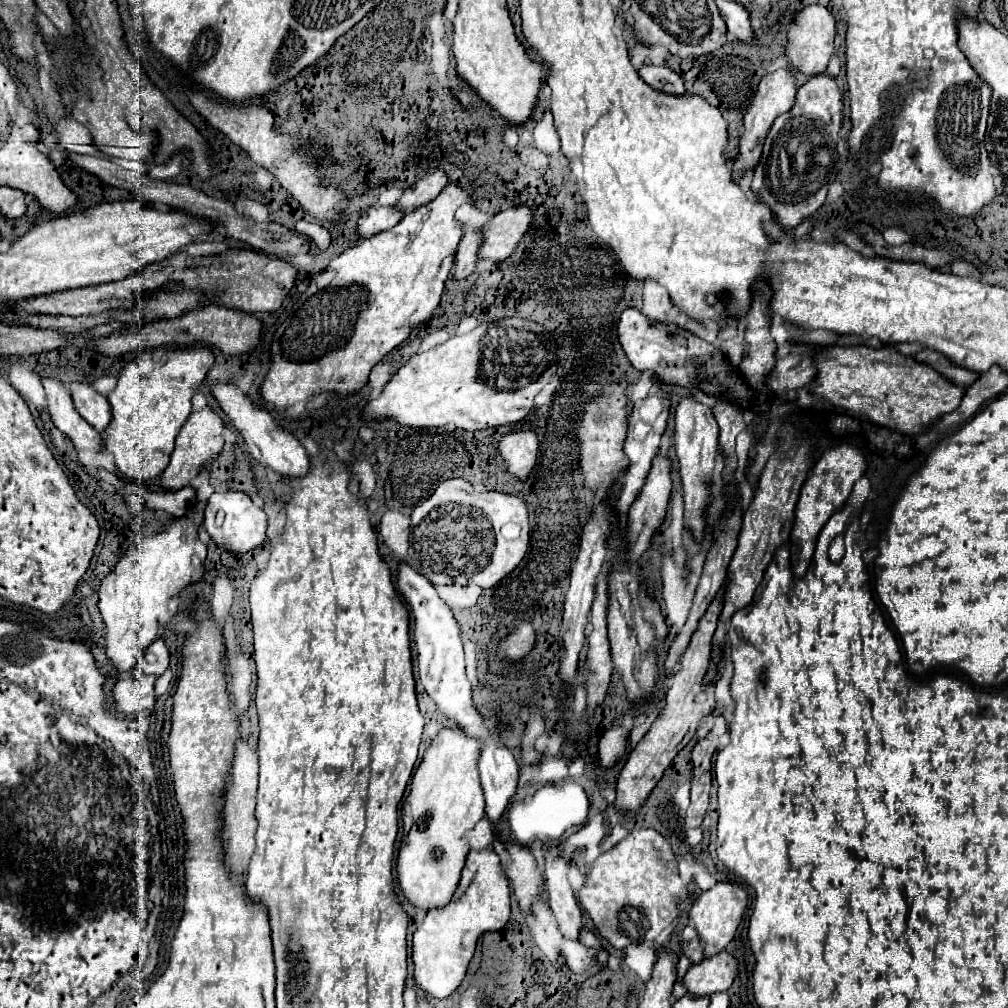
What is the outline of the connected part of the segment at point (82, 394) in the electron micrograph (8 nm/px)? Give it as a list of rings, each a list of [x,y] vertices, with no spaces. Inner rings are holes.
[[[73,382],[71,384],[73,404],[85,422],[89,422],[97,432],[105,432],[111,420],[111,408],[107,398],[99,396],[87,382]]]

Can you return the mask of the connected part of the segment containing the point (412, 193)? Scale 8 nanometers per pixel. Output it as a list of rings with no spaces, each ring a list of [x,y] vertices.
[[[437,170],[433,174],[427,174],[415,186],[411,186],[409,190],[403,192],[403,196],[399,198],[395,208],[401,210],[401,212],[411,212],[411,210],[419,208],[421,204],[433,200],[445,186],[447,186],[447,176],[441,170]]]

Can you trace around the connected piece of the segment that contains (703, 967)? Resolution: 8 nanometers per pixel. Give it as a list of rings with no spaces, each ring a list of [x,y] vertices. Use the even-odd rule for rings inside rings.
[[[719,952],[717,956],[705,958],[703,962],[691,966],[683,978],[683,988],[695,998],[709,996],[713,992],[725,992],[733,984],[735,972],[735,958],[727,952]]]

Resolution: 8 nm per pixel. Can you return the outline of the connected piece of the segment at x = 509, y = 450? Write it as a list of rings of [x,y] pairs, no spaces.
[[[537,430],[509,432],[497,442],[497,454],[505,462],[507,474],[515,476],[519,482],[527,482],[539,452]]]

